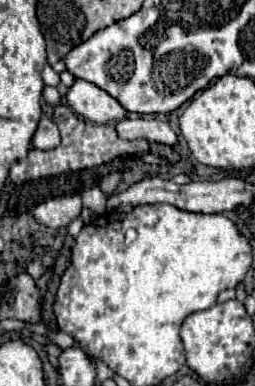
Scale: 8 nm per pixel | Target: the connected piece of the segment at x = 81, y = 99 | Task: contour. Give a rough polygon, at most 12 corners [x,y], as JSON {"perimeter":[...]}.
{"perimeter":[[75,79],[67,101],[91,123],[127,115],[115,97]]}

